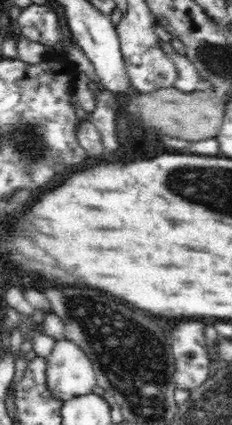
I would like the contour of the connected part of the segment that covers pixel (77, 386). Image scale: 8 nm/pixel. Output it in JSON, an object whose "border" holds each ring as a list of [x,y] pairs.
{"border":[[[69,339],[55,343],[47,357],[47,389],[62,402],[92,393],[97,377],[90,358],[84,350]]]}

